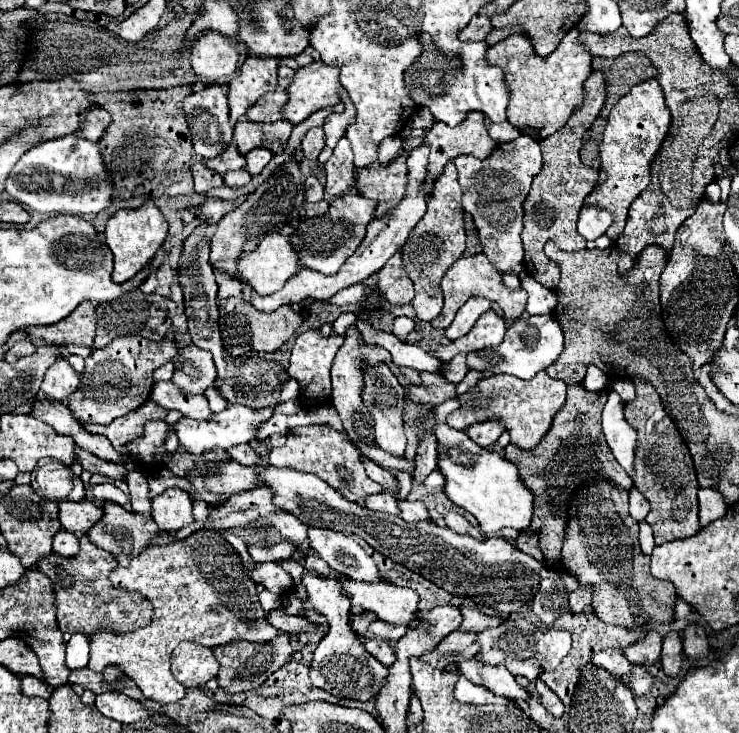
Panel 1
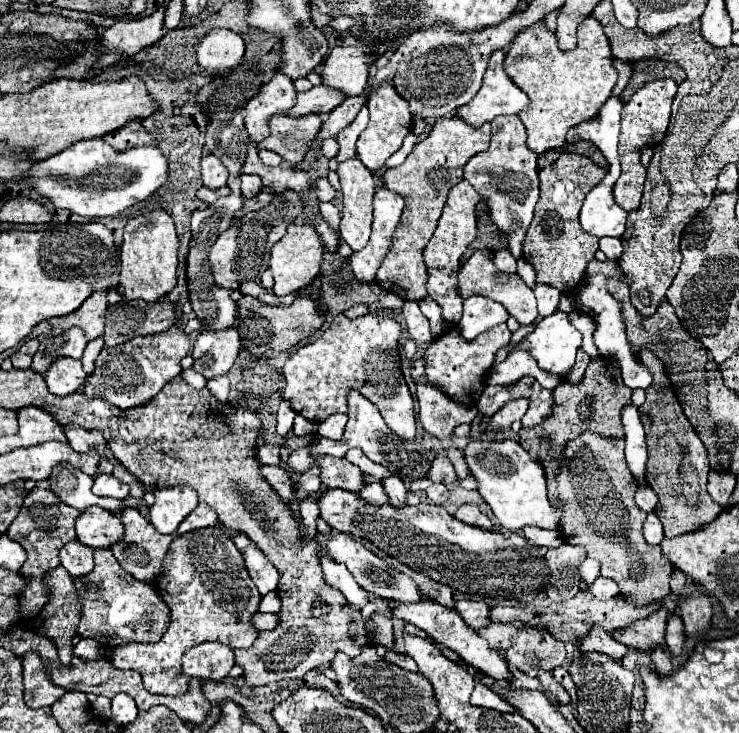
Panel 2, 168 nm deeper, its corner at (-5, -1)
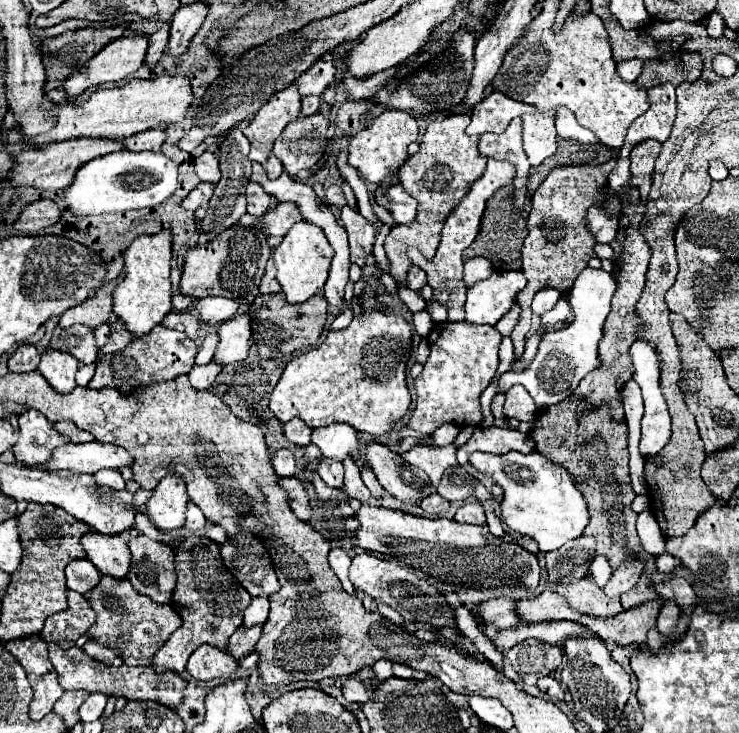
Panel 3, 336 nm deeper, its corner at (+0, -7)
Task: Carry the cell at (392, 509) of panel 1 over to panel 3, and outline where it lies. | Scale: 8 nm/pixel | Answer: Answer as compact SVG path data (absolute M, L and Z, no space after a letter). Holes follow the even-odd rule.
M345 456L343 466L345 466L345 486L343 486L345 492L355 500L365 502L369 498L369 490L365 488L363 480L361 480L361 474L359 474L359 468L357 468L353 456Z

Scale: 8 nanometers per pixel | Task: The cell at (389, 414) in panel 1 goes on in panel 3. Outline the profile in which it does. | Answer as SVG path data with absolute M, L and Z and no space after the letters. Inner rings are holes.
M365 288L361 296L367 300L365 316L353 318L345 330L329 332L321 346L295 356L287 364L269 396L269 408L281 422L301 418L311 428L341 422L383 436L407 414L411 394L405 382L405 366L415 328L403 316L383 314L375 288Z

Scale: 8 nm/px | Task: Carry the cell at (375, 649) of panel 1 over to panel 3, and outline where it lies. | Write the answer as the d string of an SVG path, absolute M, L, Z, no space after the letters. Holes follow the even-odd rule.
M393 664L393 672L397 678L407 678L407 680L423 680L427 674L421 670L413 670L405 664Z

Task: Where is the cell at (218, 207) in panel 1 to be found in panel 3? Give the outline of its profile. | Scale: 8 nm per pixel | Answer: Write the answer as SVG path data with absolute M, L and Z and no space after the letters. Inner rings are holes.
M281 202L275 208L271 208L265 216L261 216L259 221L267 234L271 236L285 236L289 228L299 222L303 216L297 210L297 204L293 202Z

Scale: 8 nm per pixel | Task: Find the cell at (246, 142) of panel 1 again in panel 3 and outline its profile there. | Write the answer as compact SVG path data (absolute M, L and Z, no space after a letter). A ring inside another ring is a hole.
M321 114L299 118L287 124L285 132L273 146L273 156L283 160L287 174L297 176L301 170L313 168L327 146L329 120Z

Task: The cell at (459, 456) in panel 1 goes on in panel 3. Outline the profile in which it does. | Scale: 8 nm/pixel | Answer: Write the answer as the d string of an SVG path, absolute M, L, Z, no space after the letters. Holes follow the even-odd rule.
M473 452L469 456L469 464L485 476L491 476L505 490L505 498L501 500L501 516L505 524L511 530L537 540L541 552L557 550L565 542L583 534L591 518L585 504L585 496L575 486L573 476L569 476L569 470L561 464L551 462L539 452L507 452L501 456Z

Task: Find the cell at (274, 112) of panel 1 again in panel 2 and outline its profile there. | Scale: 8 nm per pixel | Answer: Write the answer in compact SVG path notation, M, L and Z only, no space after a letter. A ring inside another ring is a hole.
M314 86L308 92L298 92L294 106L286 112L290 118L300 118L306 114L326 114L346 98L338 98L338 94L330 94L324 86Z

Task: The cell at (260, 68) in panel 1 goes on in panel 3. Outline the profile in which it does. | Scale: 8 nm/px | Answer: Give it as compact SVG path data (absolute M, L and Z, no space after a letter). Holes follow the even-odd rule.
M289 86L277 96L271 96L265 106L259 108L255 118L243 128L243 134L251 142L249 160L265 164L271 156L273 144L277 136L285 130L285 126L299 118L301 112L301 94L297 86Z

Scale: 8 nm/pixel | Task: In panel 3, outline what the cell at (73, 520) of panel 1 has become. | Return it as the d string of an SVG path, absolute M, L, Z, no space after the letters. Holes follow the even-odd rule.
M89 532L81 538L81 544L87 552L87 558L99 568L101 574L117 580L127 578L131 552L121 536L101 536L99 532Z

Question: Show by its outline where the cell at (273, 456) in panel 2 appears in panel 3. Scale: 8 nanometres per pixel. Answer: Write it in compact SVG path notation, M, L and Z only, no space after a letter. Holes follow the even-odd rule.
M283 448L273 454L273 468L279 476L295 476L295 456L291 450Z

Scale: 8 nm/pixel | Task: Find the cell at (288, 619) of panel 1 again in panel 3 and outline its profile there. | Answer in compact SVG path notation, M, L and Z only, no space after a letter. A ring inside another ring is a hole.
M243 626L231 636L229 640L229 646L227 646L227 654L233 656L235 660L241 660L245 656L249 656L255 648L255 644L259 642L259 636L261 636L261 626L253 626L249 630L243 630Z

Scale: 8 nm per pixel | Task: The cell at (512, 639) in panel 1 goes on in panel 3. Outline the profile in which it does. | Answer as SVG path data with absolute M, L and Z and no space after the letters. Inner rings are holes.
M525 640L507 650L505 656L525 684L535 684L541 676L557 670L557 666L563 662L561 648L541 640Z

